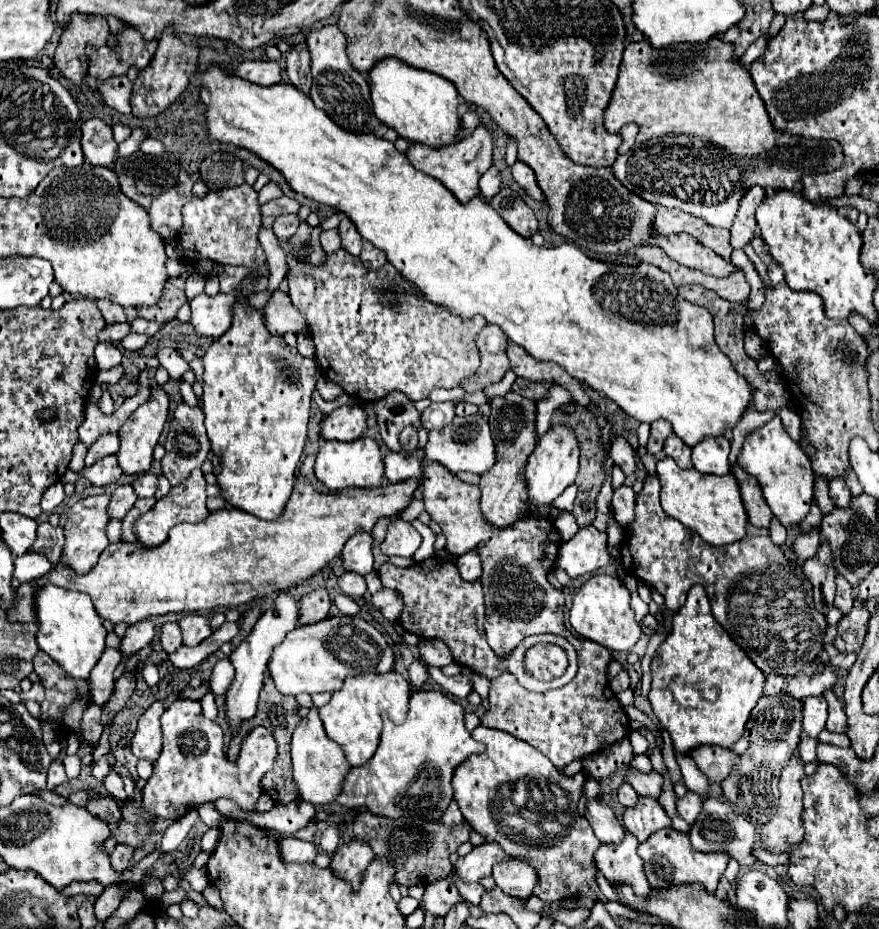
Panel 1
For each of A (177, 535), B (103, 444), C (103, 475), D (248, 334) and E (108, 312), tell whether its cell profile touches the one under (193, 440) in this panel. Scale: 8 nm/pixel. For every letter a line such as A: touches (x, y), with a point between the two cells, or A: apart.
A: apart
B: apart
C: apart
D: touches (205, 427)
E: apart

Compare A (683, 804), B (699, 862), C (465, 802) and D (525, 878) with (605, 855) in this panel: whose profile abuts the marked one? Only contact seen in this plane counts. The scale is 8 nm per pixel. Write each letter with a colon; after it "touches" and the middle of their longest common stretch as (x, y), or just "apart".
A: apart
B: touches (643, 865)
C: touches (593, 855)
D: apart

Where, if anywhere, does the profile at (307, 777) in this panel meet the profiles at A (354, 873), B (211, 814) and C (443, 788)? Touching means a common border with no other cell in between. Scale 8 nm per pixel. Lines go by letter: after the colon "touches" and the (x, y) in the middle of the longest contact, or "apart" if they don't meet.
A: apart
B: apart
C: touches (343, 783)

